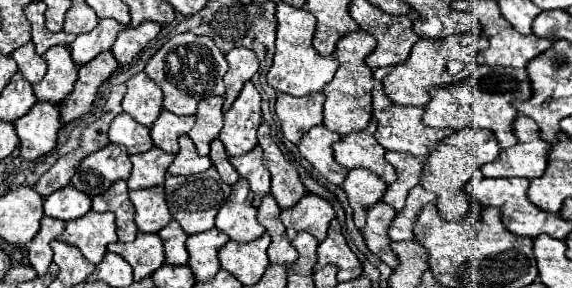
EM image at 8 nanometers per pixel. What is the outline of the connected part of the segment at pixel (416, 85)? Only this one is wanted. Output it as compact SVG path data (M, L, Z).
M450 35L440 41L432 39L420 39L414 47L410 57L394 67L378 67L374 71L374 77L384 85L384 93L394 101L396 105L426 105L430 101L430 95L426 91L428 85L450 85L460 79L470 77L476 65L476 53L486 47L486 39L482 35Z

